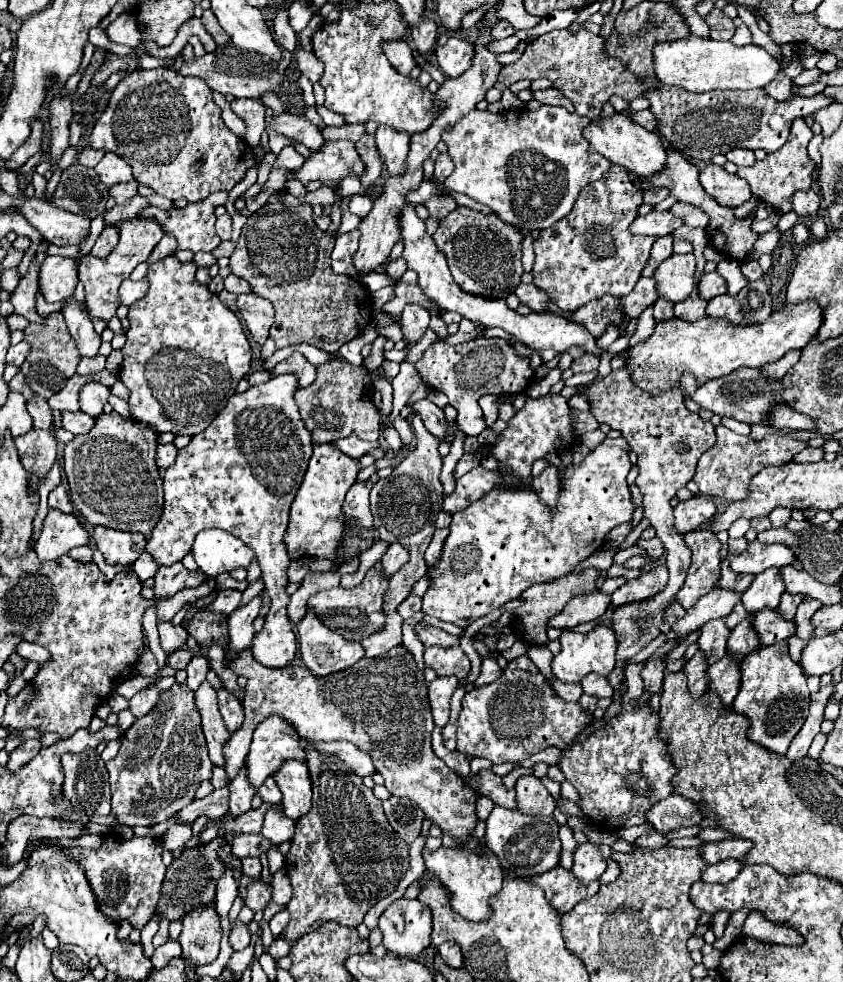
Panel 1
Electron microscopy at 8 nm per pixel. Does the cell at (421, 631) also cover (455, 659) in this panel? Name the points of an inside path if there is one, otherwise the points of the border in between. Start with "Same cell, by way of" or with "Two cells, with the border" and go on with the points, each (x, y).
Two cells, with the border (425, 648), (430, 648), (433, 646), (443, 648), (460, 646)

